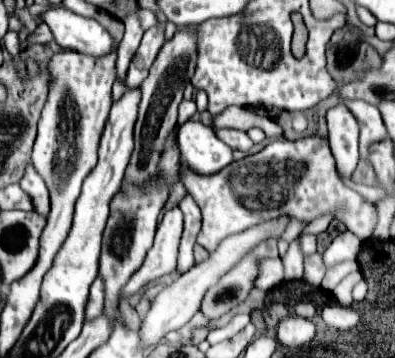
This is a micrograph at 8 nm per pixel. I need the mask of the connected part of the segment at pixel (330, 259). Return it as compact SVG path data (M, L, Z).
M344 232L334 238L334 242L324 250L322 258L324 258L326 268L332 268L338 262L356 260L358 252L360 252L360 240L352 232Z

